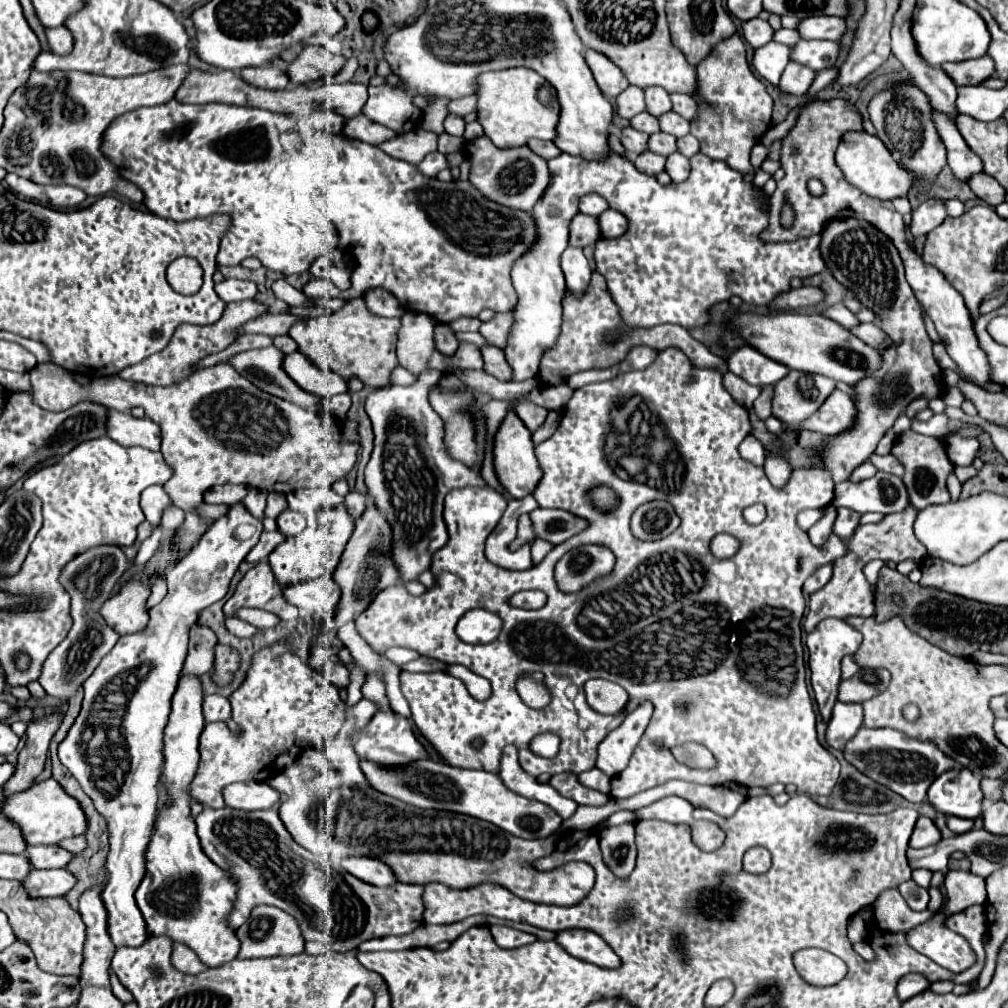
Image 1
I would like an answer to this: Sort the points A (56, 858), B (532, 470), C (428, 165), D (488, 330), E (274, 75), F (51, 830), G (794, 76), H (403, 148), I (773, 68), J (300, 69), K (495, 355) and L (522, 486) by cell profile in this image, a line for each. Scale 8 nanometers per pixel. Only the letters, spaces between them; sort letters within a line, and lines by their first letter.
A
B L
C
D
E
F
G
H
I
J
K

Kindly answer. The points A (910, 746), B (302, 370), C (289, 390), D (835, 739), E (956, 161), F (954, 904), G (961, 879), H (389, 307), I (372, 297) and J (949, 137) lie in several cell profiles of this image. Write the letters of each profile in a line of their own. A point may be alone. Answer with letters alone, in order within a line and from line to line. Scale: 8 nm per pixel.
A
B
C
D
E J
F G
H I

